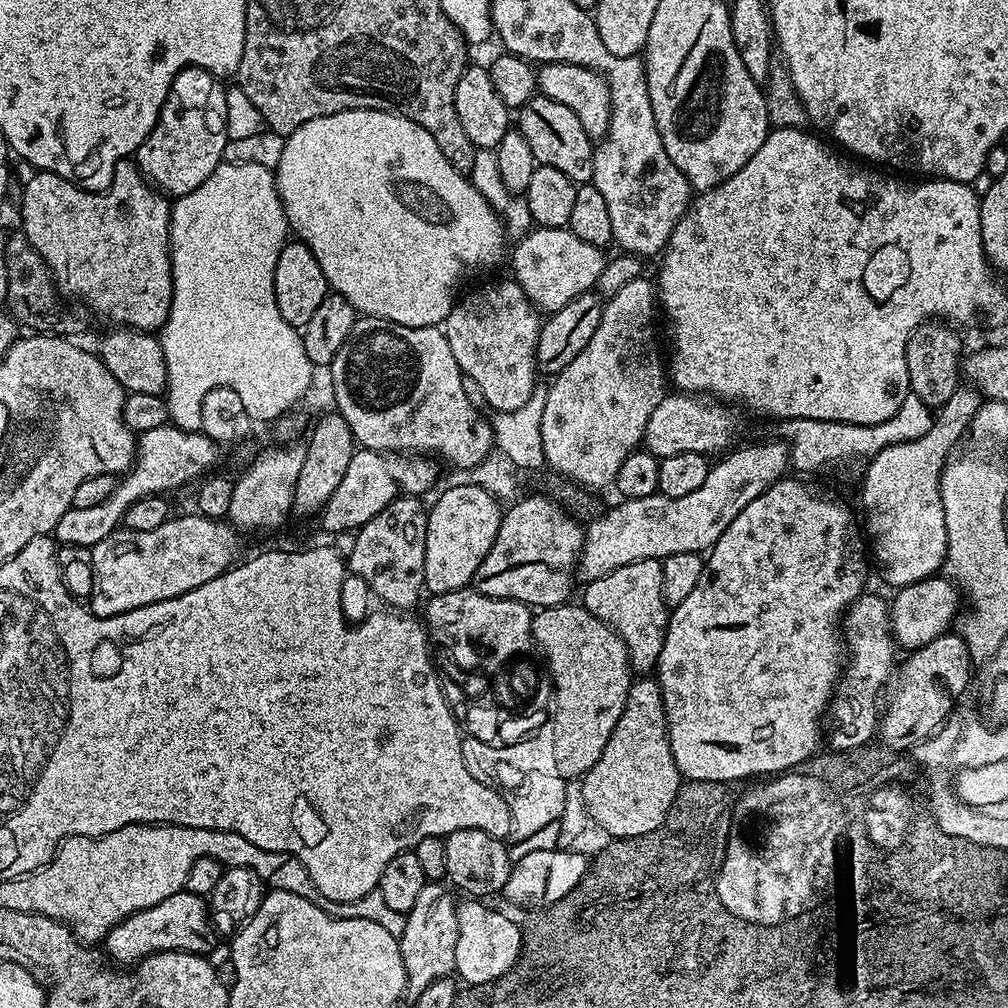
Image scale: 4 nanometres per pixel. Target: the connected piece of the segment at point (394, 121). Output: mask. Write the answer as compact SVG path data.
M355 108L354 110L346 110L338 114L330 114L322 118L314 118L308 120L302 126L298 126L298 130L287 133L284 141L284 149L282 150L282 158L278 162L278 166L274 169L276 173L276 189L280 195L280 201L284 207L284 213L288 219L288 227L291 235L295 237L299 243L307 246L312 251L314 258L318 258L318 266L322 266L322 274L326 274L326 282L331 291L337 292L342 298L346 298L350 302L350 306L356 308L360 316L377 316L383 320L390 322L398 322L402 326L418 326L419 328L435 328L443 325L445 319L450 314L450 310L455 306L458 297L461 295L460 287L464 284L467 276L476 276L479 272L484 272L487 268L492 268L504 256L504 240L506 241L506 225L498 215L492 203L486 198L482 198L482 194L478 194L478 190L474 190L471 179L465 173L458 171L450 162L450 158L446 158L446 154L442 154L442 150L438 150L438 142L434 142L434 138L430 138L430 134L426 134L426 130L422 130L422 126L418 126L418 122L410 122L410 118L402 118L393 112L383 112L382 110L370 110L369 108Z

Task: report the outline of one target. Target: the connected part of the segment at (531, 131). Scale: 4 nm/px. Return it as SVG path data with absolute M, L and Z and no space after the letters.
M534 95L518 110L520 124L518 131L530 142L530 151L534 154L537 165L554 166L554 170L562 170L566 178L570 178L577 186L589 183L592 179L592 149L594 141L582 130L582 122L578 122L578 114L574 110L562 106L562 102L554 102L554 98Z

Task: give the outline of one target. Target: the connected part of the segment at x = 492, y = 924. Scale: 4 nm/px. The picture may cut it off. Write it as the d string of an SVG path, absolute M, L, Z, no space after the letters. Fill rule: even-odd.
M468 898L457 903L458 946L456 947L455 975L465 985L485 984L502 978L516 964L520 957L522 928L515 924L504 912L496 908L487 908L487 903L476 898ZM461 976L461 977L460 977Z

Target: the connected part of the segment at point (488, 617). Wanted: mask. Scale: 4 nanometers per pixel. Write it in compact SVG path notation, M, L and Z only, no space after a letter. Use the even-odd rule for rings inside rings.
M459 588L453 592L437 592L429 595L428 609L422 615L423 623L430 642L440 642L436 634L442 638L476 638L486 640L486 644L518 644L531 653L534 645L532 642L532 617L533 609L527 604L506 598L490 598L486 594L477 592L475 588Z

